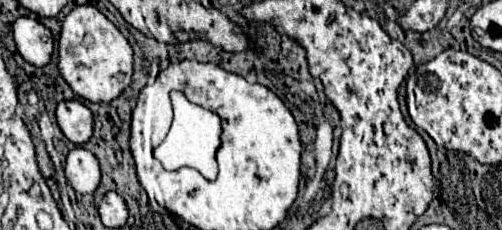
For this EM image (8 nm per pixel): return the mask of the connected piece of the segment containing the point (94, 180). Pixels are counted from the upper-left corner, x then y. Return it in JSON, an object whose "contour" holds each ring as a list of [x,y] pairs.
{"contour":[[[74,148],[66,158],[66,178],[80,194],[92,194],[100,184],[100,166],[90,150]]]}

